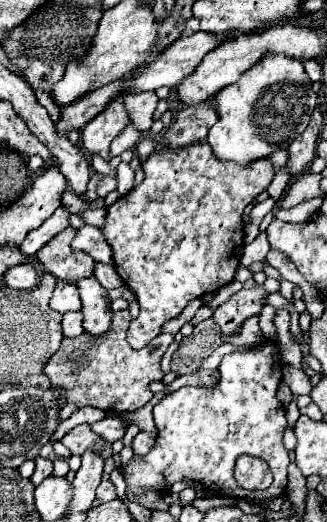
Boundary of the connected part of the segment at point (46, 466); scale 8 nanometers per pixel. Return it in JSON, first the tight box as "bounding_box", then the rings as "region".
{"bounding_box":[31,457,53,487],"region":[[[37,457],[37,459],[35,459],[35,473],[33,473],[33,477],[31,477],[33,485],[37,487],[45,477],[49,477],[49,475],[51,475],[51,471],[53,471],[53,463],[51,463],[49,459]]]}

